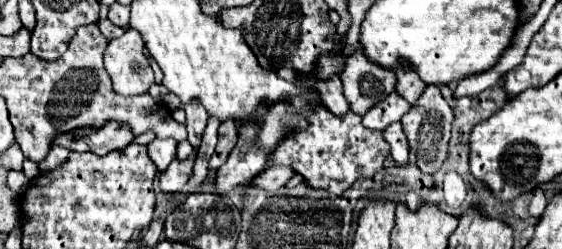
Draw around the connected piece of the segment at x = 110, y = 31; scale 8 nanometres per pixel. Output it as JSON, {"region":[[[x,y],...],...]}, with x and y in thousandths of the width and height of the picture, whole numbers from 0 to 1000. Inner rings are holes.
{"region":[[[178,76],[178,84],[174,84],[174,108],[178,108],[181,141],[192,149],[192,157],[214,149],[214,141],[221,141],[221,124],[224,124],[224,108],[206,108],[206,100],[199,100],[192,76]]]}

